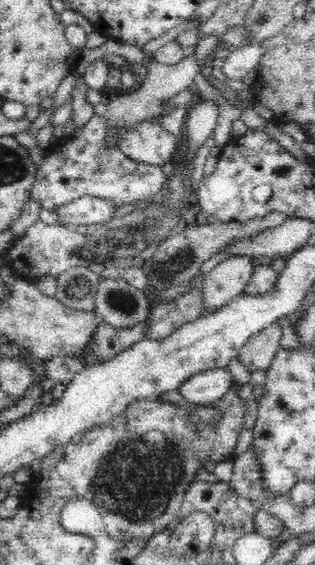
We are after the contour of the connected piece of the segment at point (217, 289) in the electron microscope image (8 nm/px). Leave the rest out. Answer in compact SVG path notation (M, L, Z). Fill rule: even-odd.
M230 257L216 264L201 283L201 291L203 291L203 314L201 316L243 295L245 286L249 284L256 266L255 257Z

